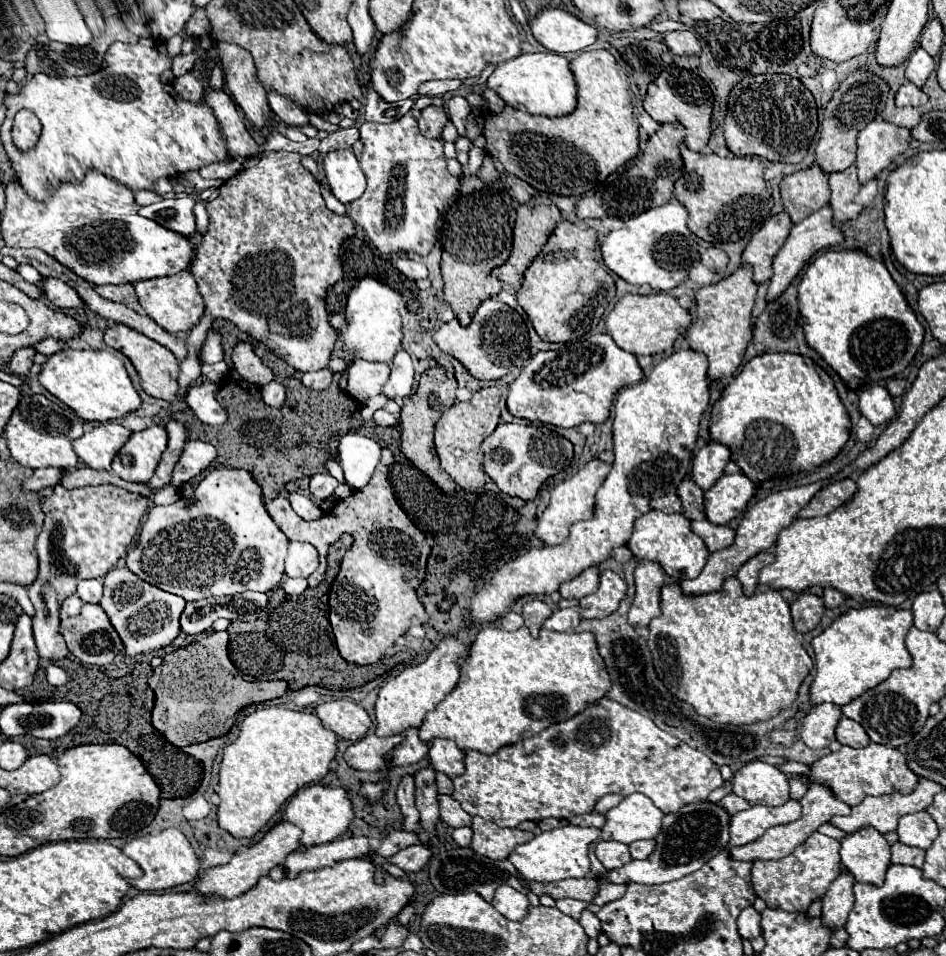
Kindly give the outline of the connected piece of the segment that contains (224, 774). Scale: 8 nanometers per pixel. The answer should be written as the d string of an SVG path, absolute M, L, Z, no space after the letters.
M266 707L246 715L238 739L224 749L222 763L220 763L220 775L218 775L220 829L228 831L238 839L254 837L294 793L298 793L302 787L318 783L328 773L330 761L336 755L336 745L338 745L338 737L332 731L324 729L314 713L292 711L282 707Z

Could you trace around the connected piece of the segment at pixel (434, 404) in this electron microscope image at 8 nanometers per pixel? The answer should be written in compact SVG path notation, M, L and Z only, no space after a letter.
M434 367L428 369L420 375L418 381L418 389L414 395L410 395L402 407L400 413L400 423L402 423L402 433L400 433L400 441L402 441L402 453L426 475L430 475L430 479L434 483L440 483L440 489L444 493L452 493L456 483L452 481L452 477L448 473L444 473L444 469L440 467L438 455L434 451L434 425L440 419L440 415L444 413L446 407L450 407L454 403L454 391L456 391L456 379L454 375L446 373L444 367Z

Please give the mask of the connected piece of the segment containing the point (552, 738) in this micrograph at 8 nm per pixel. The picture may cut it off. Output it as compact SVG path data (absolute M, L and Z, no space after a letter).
M608 697L588 703L586 709L572 719L554 723L534 737L500 747L494 755L468 751L464 757L464 765L464 775L454 779L452 797L472 817L478 815L482 819L490 819L498 827L516 827L522 821L542 821L548 817L570 821L576 815L590 813L596 801L606 793L630 795L638 791L650 797L662 813L676 813L688 803L704 801L710 791L724 785L718 767L704 753L662 731L650 717L644 717Z

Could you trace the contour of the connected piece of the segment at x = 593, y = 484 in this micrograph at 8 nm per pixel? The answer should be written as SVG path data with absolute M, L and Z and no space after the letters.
M592 459L590 463L586 463L586 467L582 467L574 477L562 481L560 485L556 485L552 489L552 495L550 495L550 505L546 507L546 511L542 513L542 517L538 519L538 525L534 529L534 535L544 543L544 545L560 545L566 541L568 533L570 533L570 527L576 523L576 521L584 521L584 519L590 519L592 517L592 511L594 511L594 495L598 491L598 487L604 483L608 471L612 467L600 459Z

